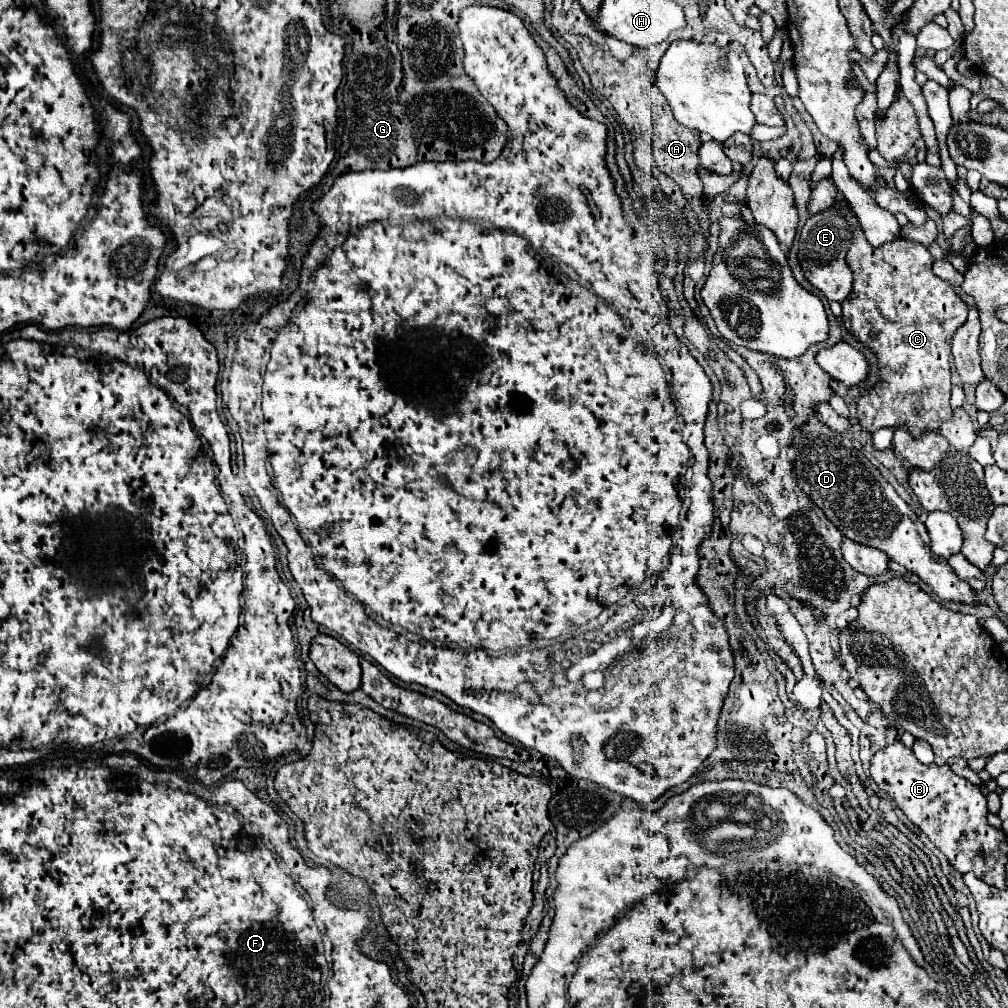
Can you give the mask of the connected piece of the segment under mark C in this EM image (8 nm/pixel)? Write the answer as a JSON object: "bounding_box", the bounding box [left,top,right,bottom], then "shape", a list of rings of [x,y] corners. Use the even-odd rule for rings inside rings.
{"bounding_box":[839,201,967,437],"shape":[[[843,201],[839,211],[851,221],[853,227],[853,245],[847,253],[847,263],[853,271],[853,291],[843,301],[843,321],[851,335],[855,335],[863,345],[867,345],[879,357],[881,383],[861,395],[857,411],[859,423],[869,433],[875,433],[881,427],[901,427],[905,425],[913,437],[921,437],[923,431],[937,431],[945,419],[951,417],[951,337],[955,329],[959,329],[967,321],[967,305],[957,297],[951,285],[939,279],[933,271],[933,257],[929,249],[917,241],[895,239],[893,243],[885,243],[879,249],[873,249],[861,227],[859,219],[851,211],[849,203]]]}

